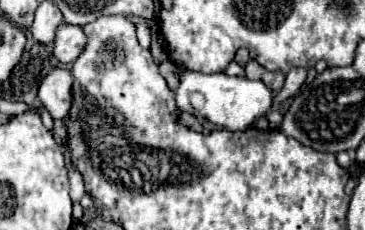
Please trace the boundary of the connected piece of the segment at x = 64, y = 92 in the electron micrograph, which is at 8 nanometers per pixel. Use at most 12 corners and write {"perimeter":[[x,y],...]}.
{"perimeter":[[50,70],[38,98],[54,120],[70,110],[72,74]]}

